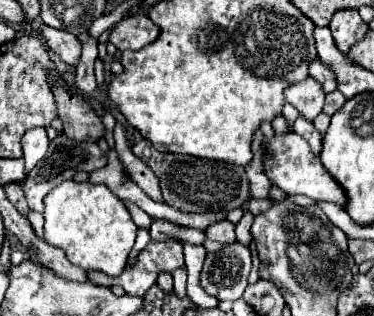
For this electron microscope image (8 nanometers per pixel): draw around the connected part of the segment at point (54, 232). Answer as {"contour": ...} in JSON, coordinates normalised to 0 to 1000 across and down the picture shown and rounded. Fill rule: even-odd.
{"contour":[[[176,570],[134,601],[118,627],[118,652],[118,759],[128,772],[160,785],[193,835],[225,854],[267,854],[289,873],[326,867],[358,778],[369,715],[332,639],[305,620],[289,589]]]}

